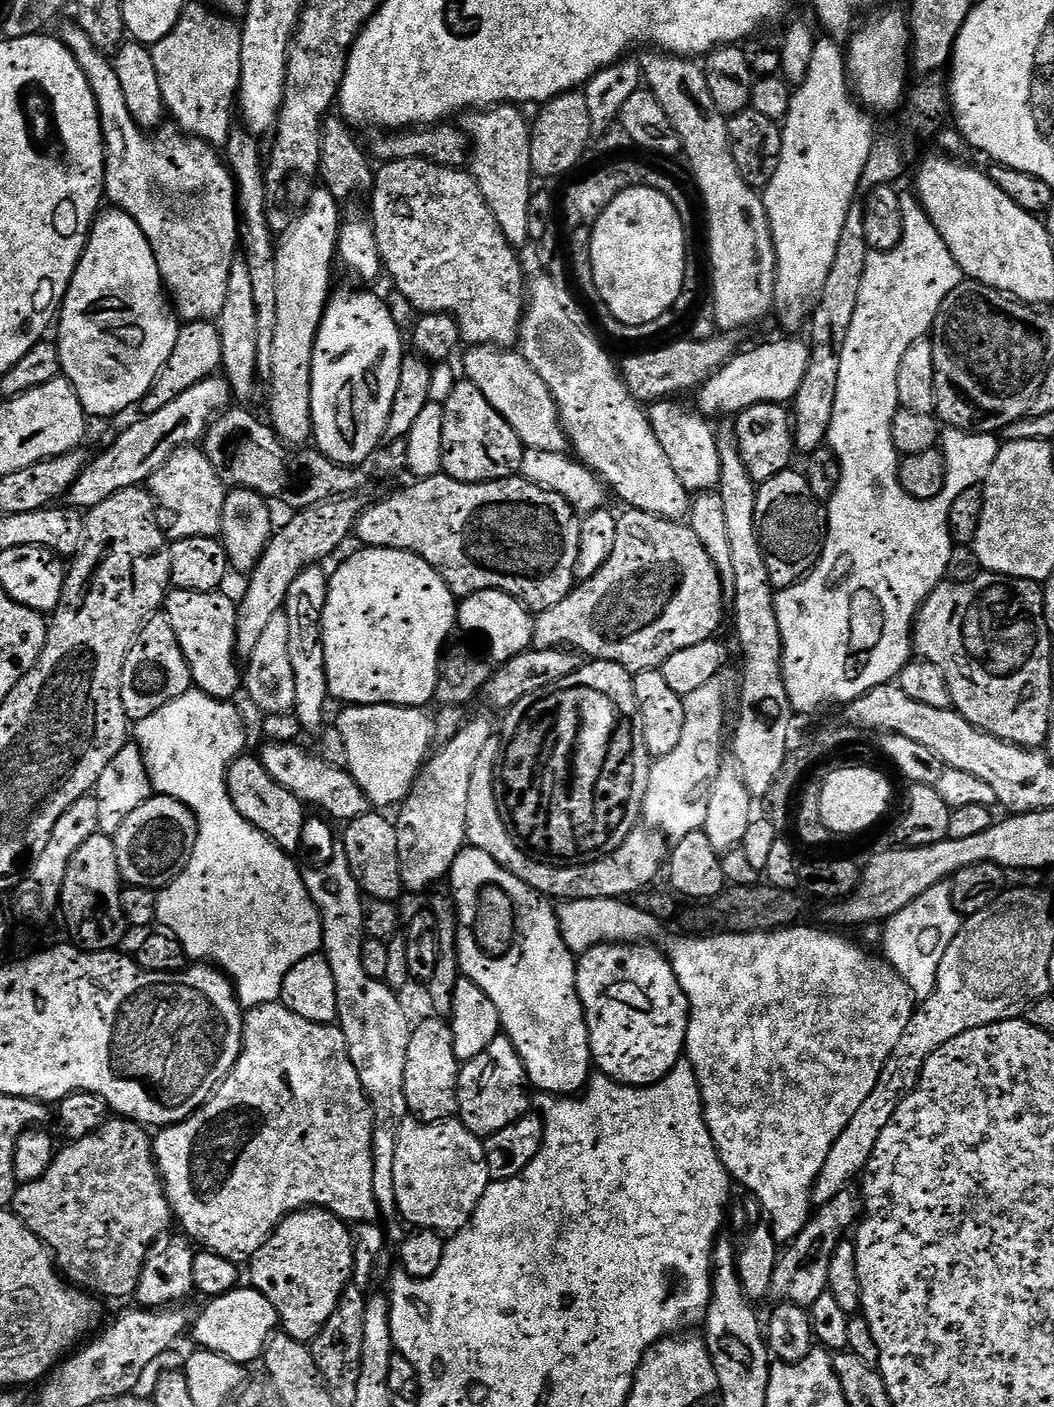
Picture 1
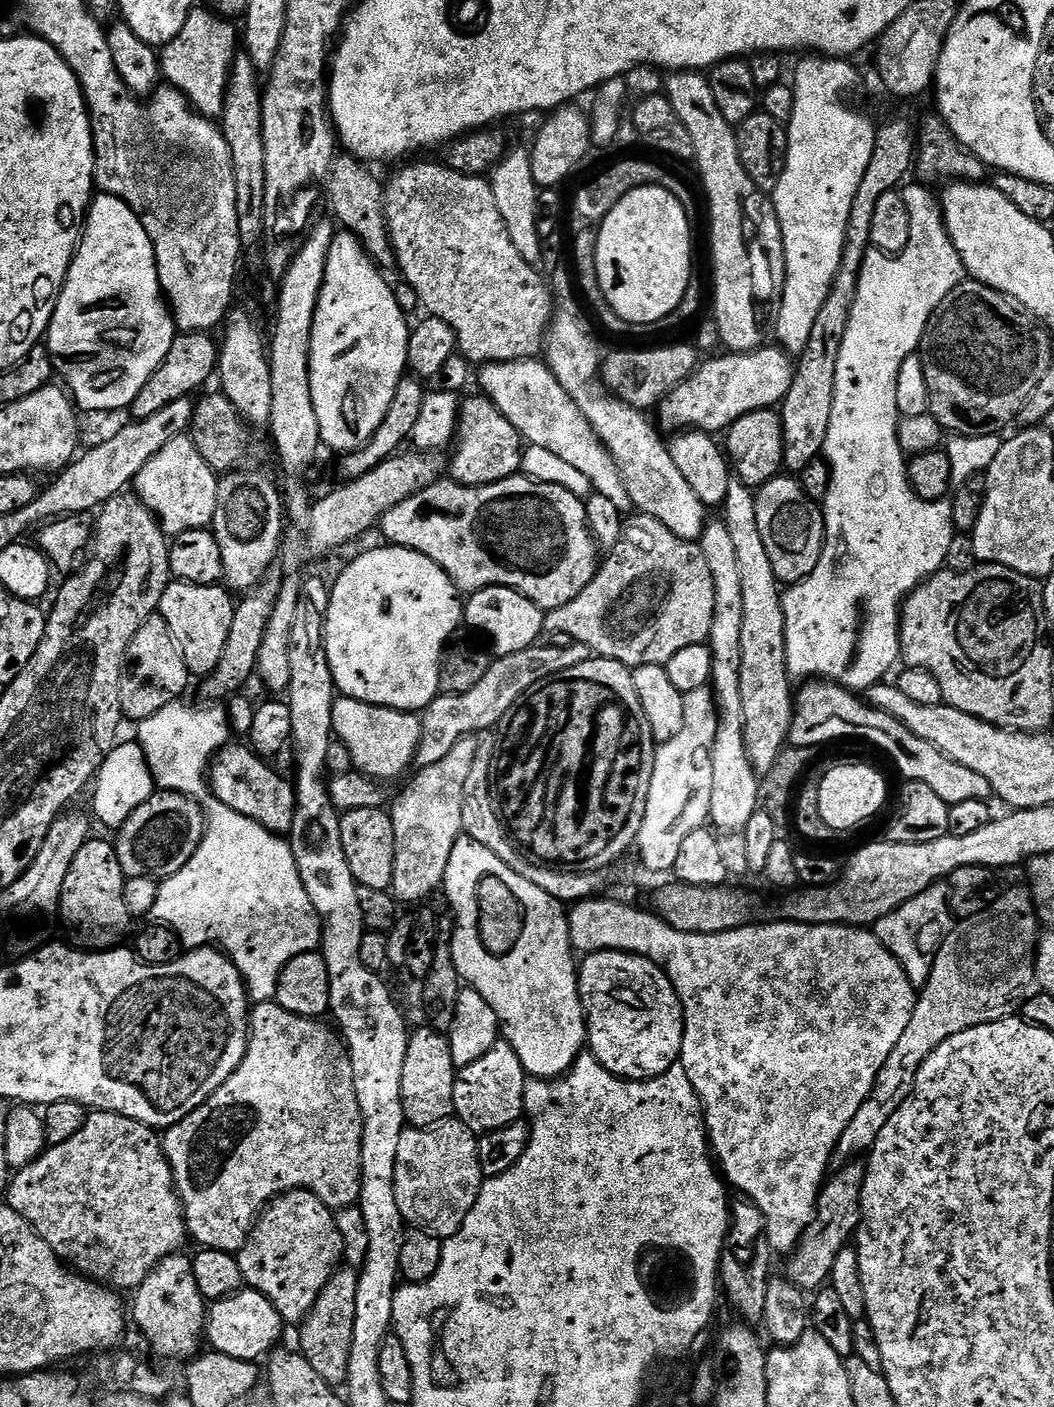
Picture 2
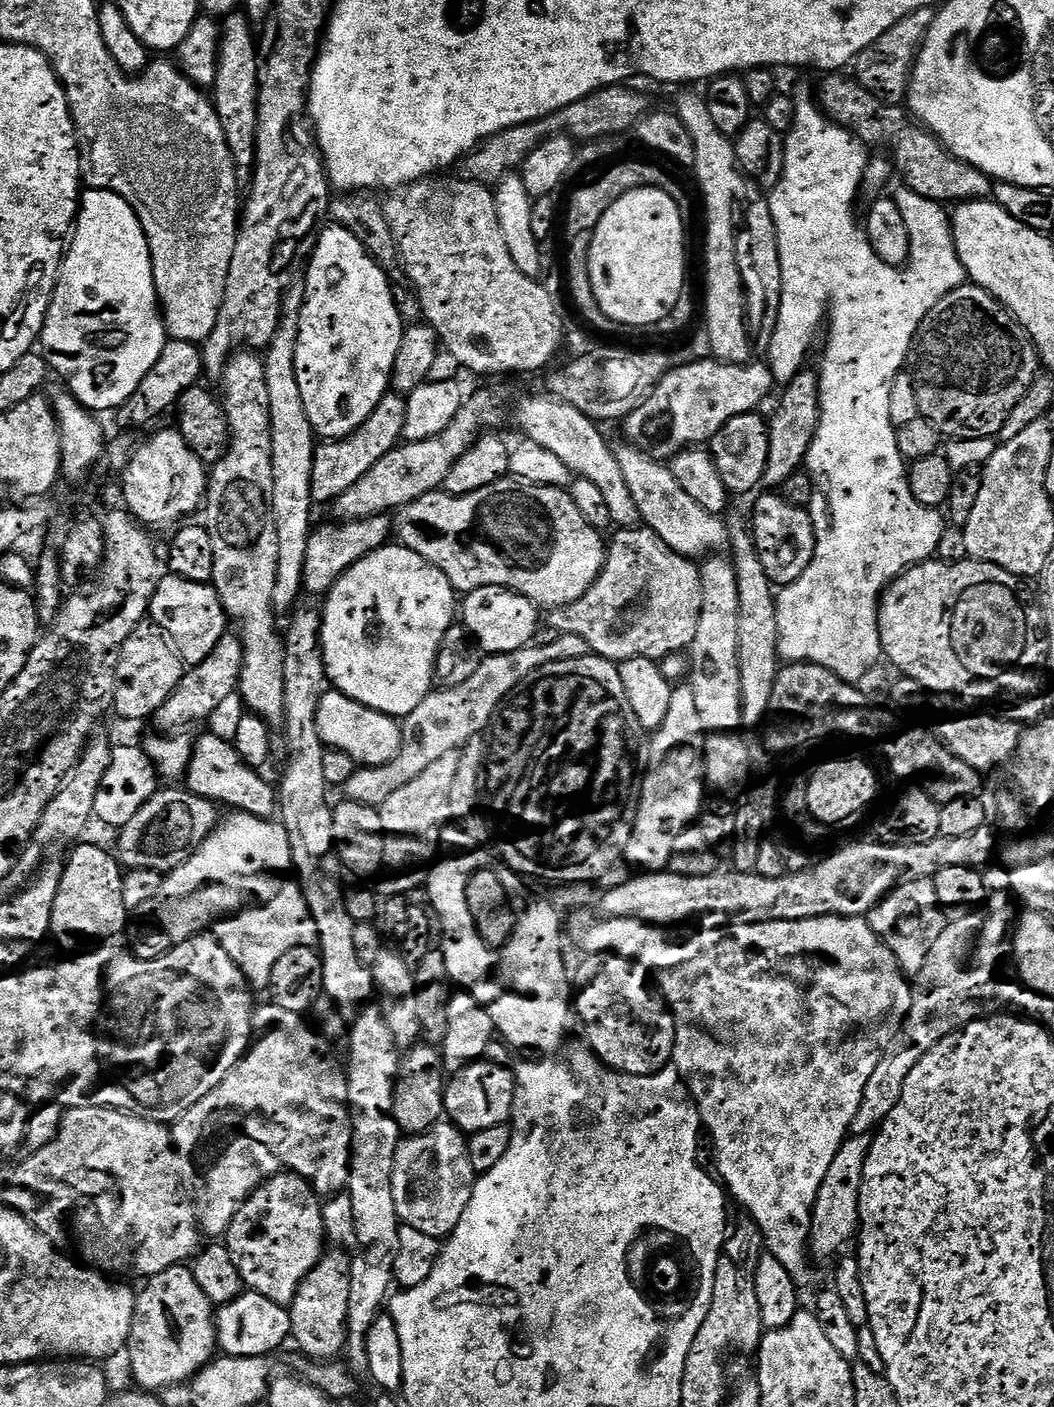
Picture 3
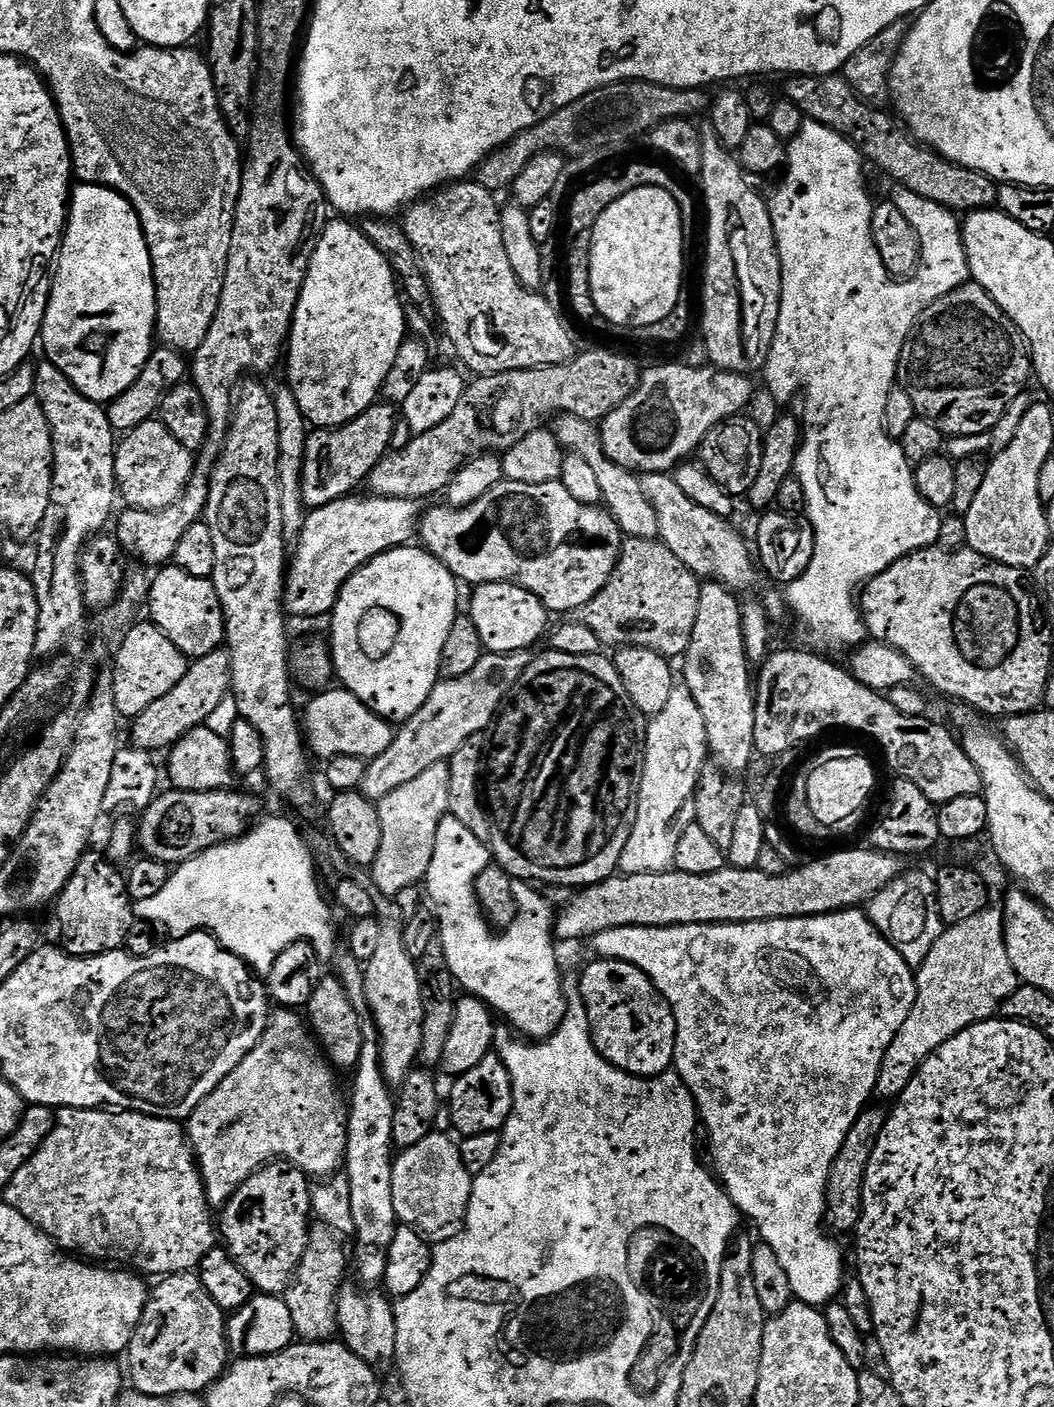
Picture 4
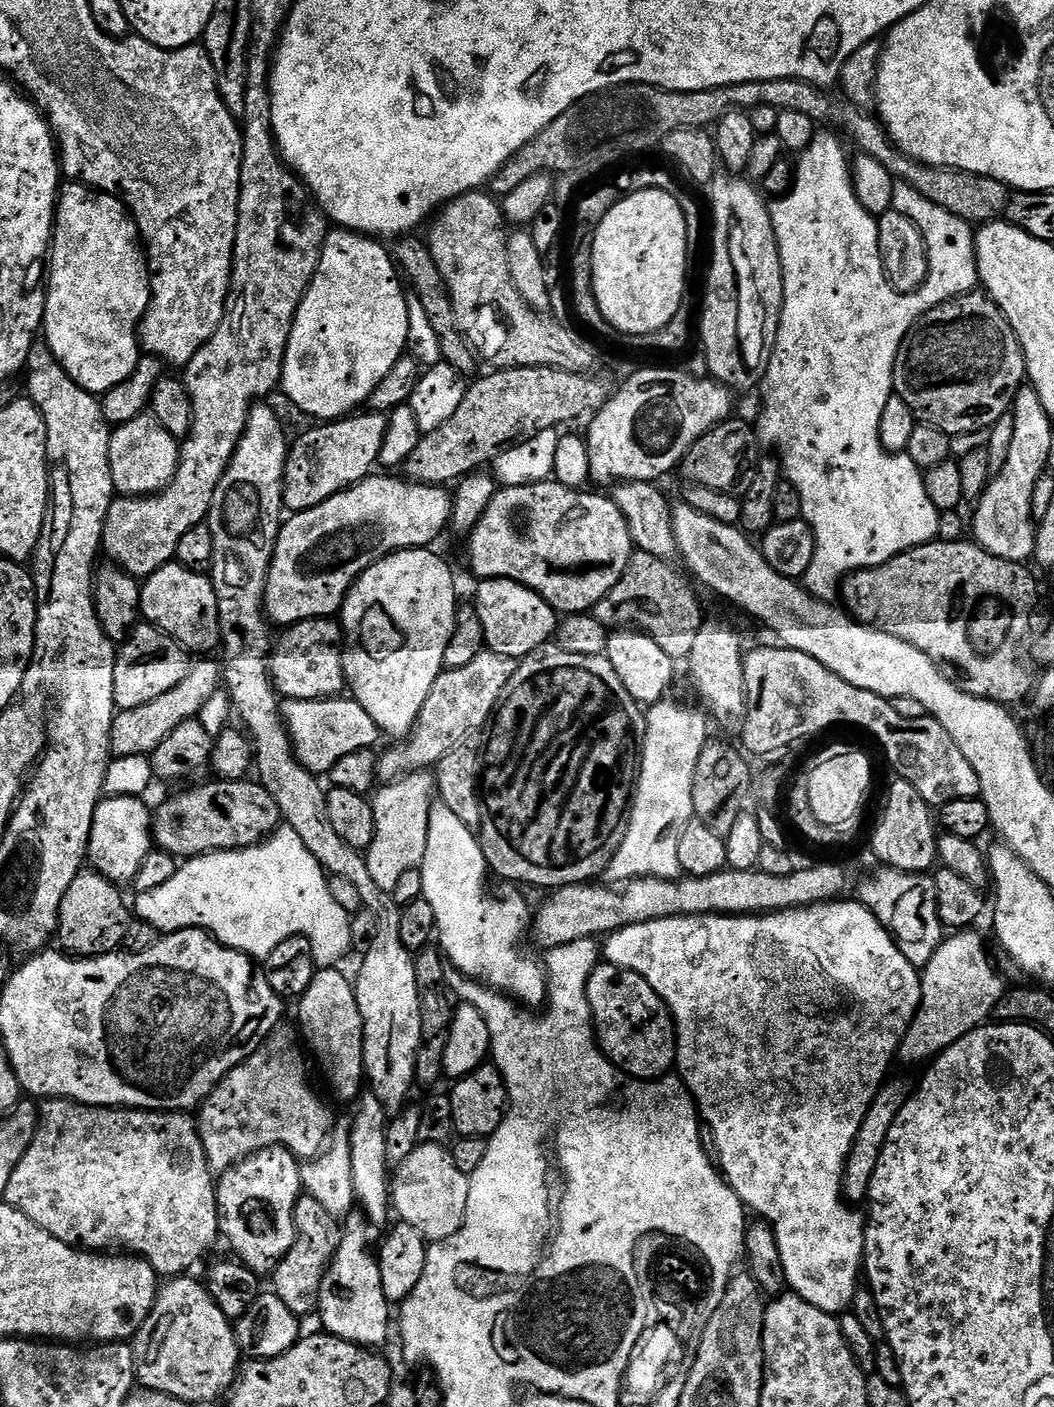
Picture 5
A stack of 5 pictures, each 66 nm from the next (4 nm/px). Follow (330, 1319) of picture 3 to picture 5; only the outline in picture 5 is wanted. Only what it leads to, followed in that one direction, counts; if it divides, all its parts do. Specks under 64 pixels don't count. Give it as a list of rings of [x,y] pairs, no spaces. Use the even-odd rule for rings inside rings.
[[[307,1194],[301,1195],[294,1210],[294,1226],[296,1237],[290,1250],[284,1255],[283,1260],[276,1266],[276,1271],[271,1273],[270,1281],[274,1287],[274,1295],[282,1298],[286,1306],[298,1318],[305,1318],[317,1311],[320,1283],[324,1273],[332,1263],[332,1255],[340,1241],[342,1231],[338,1220],[328,1214],[317,1198]]]

